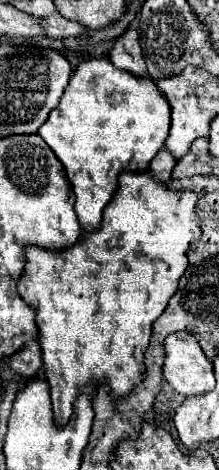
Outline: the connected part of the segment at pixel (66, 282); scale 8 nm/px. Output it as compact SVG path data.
M123 172L119 176L119 190L117 190L115 198L103 210L103 224L101 224L99 230L83 234L81 240L77 240L77 244L73 248L67 248L65 252L49 252L49 250L43 250L43 248L29 248L25 272L19 280L19 296L35 310L35 322L37 322L37 328L39 328L39 346L43 350L43 376L45 376L45 380L49 380L49 386L51 386L53 418L55 418L55 424L59 428L63 428L71 420L73 404L75 404L77 396L81 394L83 386L87 386L87 382L91 382L95 386L99 386L99 382L107 382L115 398L131 394L143 382L143 378L145 378L145 352L147 352L149 342L151 342L153 322L163 314L163 310L167 308L169 298L177 292L179 278L183 276L185 268L189 266L187 250L189 250L191 242L195 242L201 236L201 228L199 228L197 218L193 214L195 204L197 204L197 196L193 192L175 192L175 190L167 188L167 184L157 182L155 178L151 178L149 172L143 172L143 174Z

